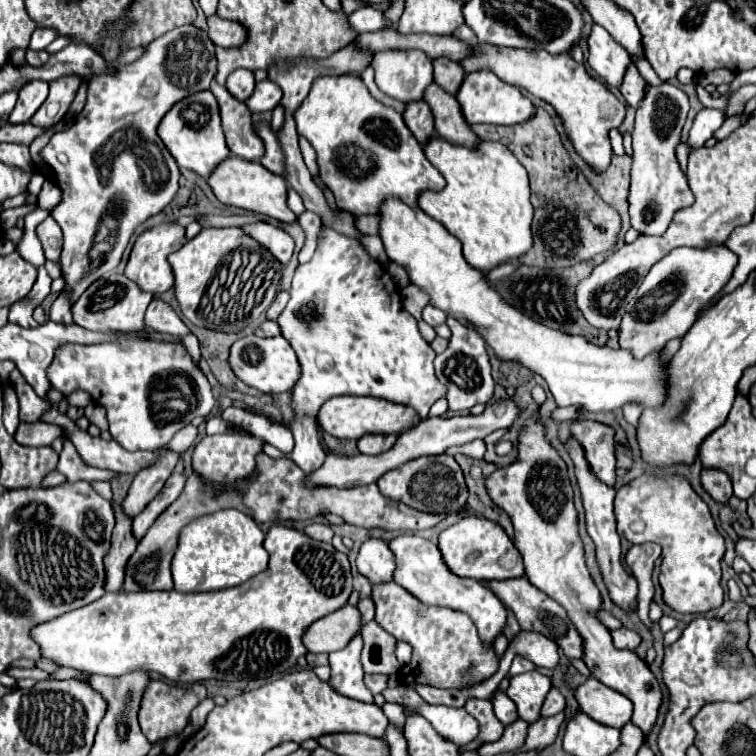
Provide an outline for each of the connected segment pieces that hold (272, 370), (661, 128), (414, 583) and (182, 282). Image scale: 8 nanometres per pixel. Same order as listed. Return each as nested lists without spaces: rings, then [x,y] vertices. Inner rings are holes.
[[[256,334],[240,338],[236,344],[232,344],[230,358],[228,358],[232,372],[248,386],[266,392],[266,394],[276,394],[276,392],[288,392],[296,384],[296,378],[300,376],[300,366],[296,360],[296,354],[292,346],[282,338],[260,338]]]
[[[648,86],[646,98],[636,110],[634,124],[634,154],[632,154],[632,174],[630,174],[630,222],[640,234],[664,234],[674,214],[682,208],[692,206],[694,194],[688,186],[686,174],[676,158],[676,146],[680,144],[682,126],[688,114],[688,96],[672,86]]]
[[[402,534],[394,540],[390,540],[388,546],[396,558],[394,582],[400,584],[404,590],[412,592],[414,598],[420,598],[420,602],[424,602],[424,604],[446,606],[446,608],[468,614],[472,618],[474,626],[478,628],[478,636],[486,648],[492,646],[500,634],[504,634],[508,610],[500,602],[500,598],[496,598],[496,594],[492,590],[488,590],[488,586],[482,586],[474,578],[460,578],[456,574],[450,574],[448,566],[444,566],[442,554],[436,544],[432,544],[430,540],[424,540],[420,536]]]
[[[202,228],[200,234],[192,240],[188,240],[178,252],[170,254],[168,262],[174,270],[174,290],[176,290],[176,298],[180,302],[180,310],[182,314],[196,326],[204,326],[204,328],[212,328],[214,330],[214,324],[208,320],[208,318],[200,318],[198,316],[198,306],[200,306],[200,300],[208,288],[208,282],[212,282],[212,278],[216,276],[216,270],[220,266],[220,262],[230,254],[234,252],[236,248],[240,248],[240,242],[242,242],[242,230],[240,228]]]

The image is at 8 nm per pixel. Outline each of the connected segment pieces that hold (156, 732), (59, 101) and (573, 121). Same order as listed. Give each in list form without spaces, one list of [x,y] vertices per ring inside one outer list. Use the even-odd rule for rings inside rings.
[[[150,680],[146,686],[146,702],[138,710],[138,722],[140,722],[144,736],[150,742],[170,738],[170,736],[180,736],[182,730],[188,726],[190,710],[196,704],[200,704],[204,698],[206,698],[206,690],[204,688],[194,690],[194,684],[180,686],[180,684],[168,684],[162,680]]]
[[[66,74],[64,78],[52,80],[50,94],[48,94],[44,106],[40,106],[40,110],[32,116],[30,122],[34,126],[52,126],[52,124],[60,122],[72,102],[72,98],[76,96],[76,90],[80,84],[82,84],[82,80],[76,78],[76,74]]]
[[[474,44],[470,56],[460,60],[466,72],[492,70],[504,82],[510,82],[518,88],[526,88],[530,94],[550,102],[560,118],[564,120],[566,132],[578,150],[578,154],[596,170],[602,172],[608,168],[612,158],[608,130],[618,128],[624,118],[624,104],[596,78],[592,78],[584,64],[572,60],[570,54],[552,56],[546,50],[520,50],[520,48],[496,48],[488,44]]]

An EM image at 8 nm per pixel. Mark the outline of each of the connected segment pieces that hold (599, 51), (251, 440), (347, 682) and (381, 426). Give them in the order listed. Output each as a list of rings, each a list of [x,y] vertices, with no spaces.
[[[596,24],[592,26],[588,46],[590,46],[590,56],[586,60],[588,66],[608,86],[620,88],[624,70],[628,70],[628,66],[632,64],[628,52],[608,34],[608,30],[604,30],[602,26],[596,26]]]
[[[216,434],[204,436],[192,456],[192,466],[200,472],[206,480],[214,484],[234,484],[236,480],[244,480],[254,472],[254,454],[262,450],[262,440],[256,436],[236,436],[236,434]]]
[[[360,634],[352,638],[352,642],[338,652],[330,654],[330,668],[332,676],[328,684],[346,698],[354,698],[360,702],[372,702],[370,690],[364,686],[362,676],[362,664],[360,664],[360,650],[362,650],[362,638]]]
[[[336,396],[330,398],[318,412],[318,424],[326,432],[334,434],[336,438],[354,438],[358,440],[364,434],[402,434],[404,430],[410,430],[410,426],[420,424],[420,414],[412,410],[410,406],[388,402],[384,398],[372,398],[372,396]]]

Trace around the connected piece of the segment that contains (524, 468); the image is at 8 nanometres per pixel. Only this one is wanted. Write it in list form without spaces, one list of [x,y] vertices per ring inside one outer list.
[[[526,422],[526,430],[520,436],[518,460],[492,472],[486,478],[486,488],[490,498],[502,510],[506,510],[514,522],[514,544],[524,558],[528,580],[568,612],[568,618],[582,636],[582,660],[586,662],[588,670],[602,684],[632,700],[632,722],[640,726],[644,734],[648,734],[652,730],[652,724],[656,722],[658,706],[662,702],[658,680],[638,654],[634,654],[632,650],[614,648],[612,632],[602,626],[598,618],[598,612],[602,610],[602,596],[584,562],[584,548],[578,538],[578,522],[572,502],[574,492],[566,474],[566,464],[558,456],[558,452],[546,442],[540,422]]]

